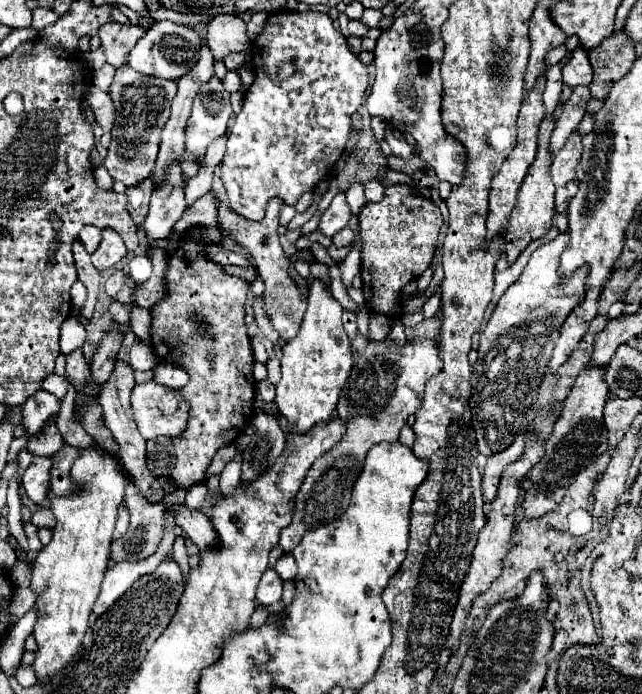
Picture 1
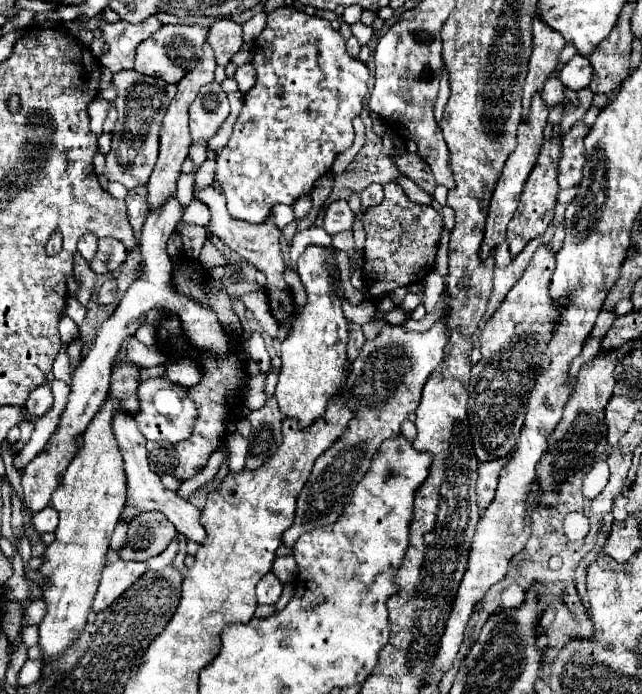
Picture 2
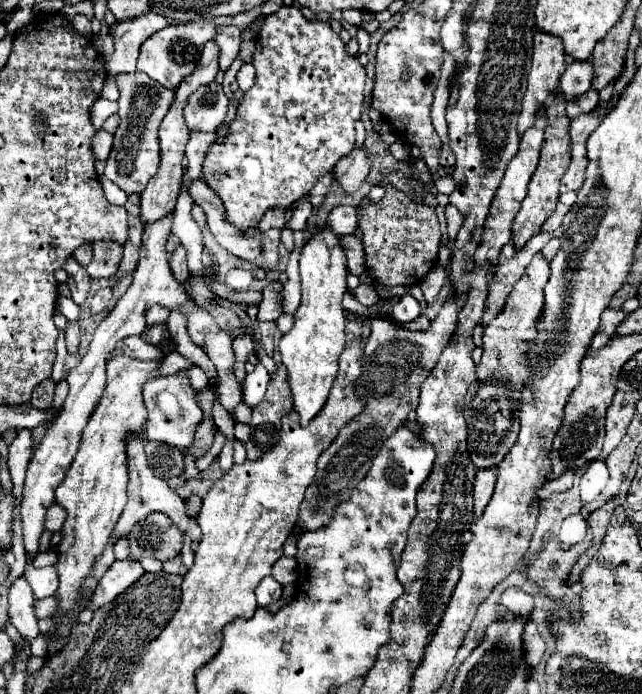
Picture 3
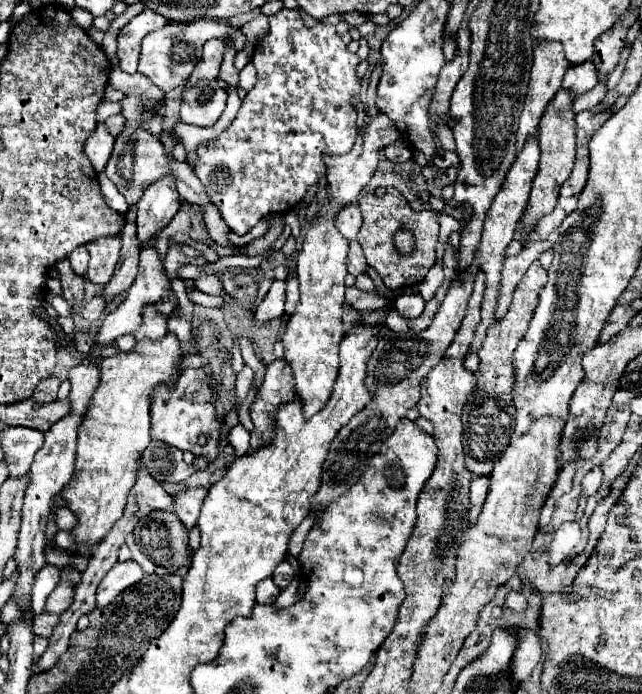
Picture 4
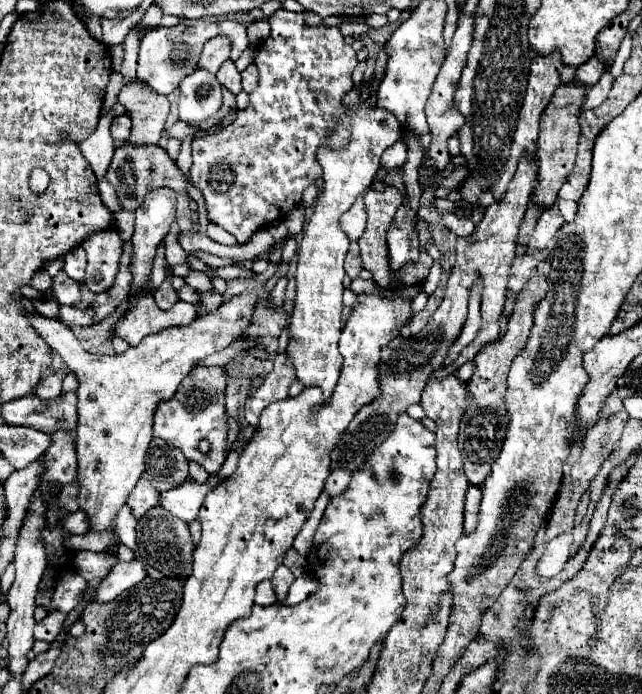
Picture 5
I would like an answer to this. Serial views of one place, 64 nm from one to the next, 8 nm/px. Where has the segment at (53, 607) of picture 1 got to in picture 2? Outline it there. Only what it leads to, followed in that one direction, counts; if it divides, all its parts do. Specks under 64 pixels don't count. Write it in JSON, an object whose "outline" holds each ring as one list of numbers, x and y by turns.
{"outline":[[128,360,112,366,106,402,86,428,84,444,72,458,62,478,62,486,58,486,52,494,52,506,60,514,60,524,56,528,56,540,48,546,44,564,40,566,40,572,48,578,50,584,42,592,42,598,48,604,48,614,38,626,40,644,44,648,44,662,62,656,64,650,74,644,74,640,86,626,88,612,98,590,100,574,106,564,106,552,110,548,110,536,126,504,126,474,122,454,112,430,112,418,118,410,130,416,136,416,140,412,136,394,140,386,140,370,140,366]]}

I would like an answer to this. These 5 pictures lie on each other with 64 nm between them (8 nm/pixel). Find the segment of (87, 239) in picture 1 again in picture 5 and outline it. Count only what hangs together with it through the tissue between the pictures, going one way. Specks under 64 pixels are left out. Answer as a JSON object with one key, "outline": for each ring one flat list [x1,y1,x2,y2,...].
{"outline":[[78,246,68,256,64,256,64,272,74,282,82,282,84,280,84,270,86,270,86,252,82,250,82,246]]}

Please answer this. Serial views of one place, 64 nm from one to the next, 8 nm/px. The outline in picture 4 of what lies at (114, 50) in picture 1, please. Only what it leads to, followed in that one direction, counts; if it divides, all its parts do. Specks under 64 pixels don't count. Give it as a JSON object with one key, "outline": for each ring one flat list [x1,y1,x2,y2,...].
{"outline":[[146,8,142,14,138,14,136,18,132,18,118,34,118,56,120,56,120,68,128,74,136,72,136,64,138,64,138,56,140,56,140,42,142,38,152,32,158,30,162,26,166,26,166,18,162,18,160,14,154,14,154,10]]}

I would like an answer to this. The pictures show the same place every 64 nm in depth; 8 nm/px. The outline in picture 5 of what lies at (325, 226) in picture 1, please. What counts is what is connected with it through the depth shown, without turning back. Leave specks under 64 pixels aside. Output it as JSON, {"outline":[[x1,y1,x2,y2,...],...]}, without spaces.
{"outline":[[360,194,356,198,356,202,350,206,350,210,346,210,340,218,342,222,342,230,346,232,346,236,350,240,358,240,366,228,366,208,364,208,364,196]]}

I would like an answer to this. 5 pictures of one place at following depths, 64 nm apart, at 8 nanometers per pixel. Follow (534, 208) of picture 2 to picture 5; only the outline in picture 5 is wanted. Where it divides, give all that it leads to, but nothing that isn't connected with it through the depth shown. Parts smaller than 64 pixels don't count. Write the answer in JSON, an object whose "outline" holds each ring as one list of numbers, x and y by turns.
{"outline":[[560,84,542,112,540,118,540,140,538,140,538,150,536,158,540,160,540,172,538,172,538,186,534,190,538,202,546,208,550,206,558,196,560,186,564,184,566,176,574,168,574,158,576,158,576,146,580,138,580,114,582,114,582,102,586,96,586,88,582,84]]}

